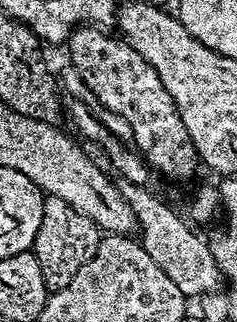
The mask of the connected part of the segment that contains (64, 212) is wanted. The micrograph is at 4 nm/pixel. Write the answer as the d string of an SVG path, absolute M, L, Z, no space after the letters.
M52 195L44 198L41 229L37 229L33 250L41 265L41 277L45 277L48 292L65 289L65 285L73 281L73 273L77 273L77 269L81 269L81 265L85 265L85 261L97 253L100 238L99 226L69 205L69 201Z

